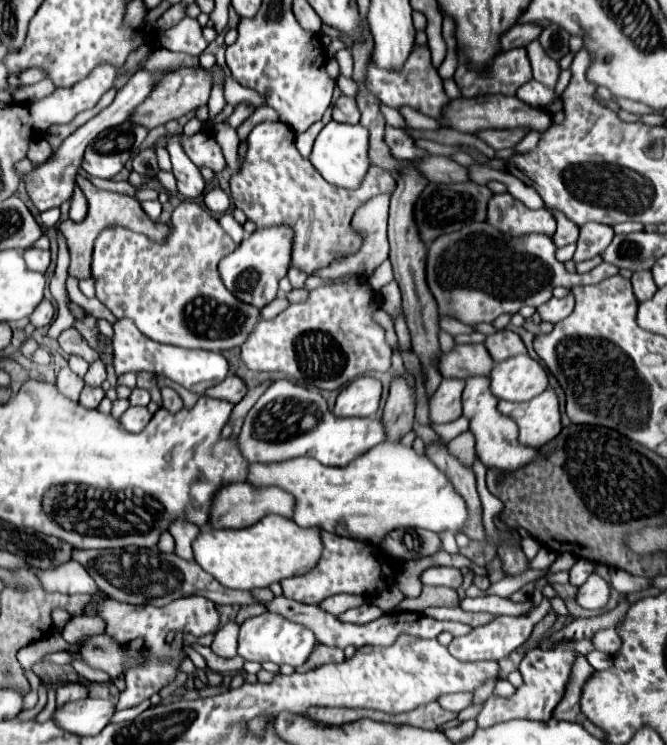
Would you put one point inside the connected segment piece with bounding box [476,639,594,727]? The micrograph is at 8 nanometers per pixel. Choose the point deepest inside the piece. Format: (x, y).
(545, 673)

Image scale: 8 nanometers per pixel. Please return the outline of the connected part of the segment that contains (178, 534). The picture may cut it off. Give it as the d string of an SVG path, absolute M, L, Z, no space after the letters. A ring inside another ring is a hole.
M178 519L178 523L172 523L168 527L168 531L172 533L174 541L176 541L176 547L174 547L174 553L182 559L190 559L194 561L194 553L192 553L192 543L194 539L198 537L198 531L200 527L186 521L186 519Z

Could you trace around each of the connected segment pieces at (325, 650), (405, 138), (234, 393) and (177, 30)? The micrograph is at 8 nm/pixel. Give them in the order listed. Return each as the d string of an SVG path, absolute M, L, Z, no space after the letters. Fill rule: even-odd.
M318 643L318 647L314 647L314 655L302 667L298 667L296 671L298 673L306 673L306 671L310 671L314 667L320 667L324 663L340 663L340 661L344 661L344 651L342 649L326 647L322 643Z
M386 125L384 141L390 147L390 153L394 153L394 159L422 159L426 155L424 149L414 145L414 139L404 129Z
M228 375L222 383L218 383L216 387L210 387L206 391L206 395L216 397L216 399L224 399L224 401L230 401L230 403L236 405L236 403L242 401L246 391L248 391L248 387L238 375Z
M184 17L178 25L174 25L168 31L157 35L156 43L170 51L184 51L184 53L190 53L196 57L208 45L208 41L202 35L200 23L196 19L190 19L190 17Z

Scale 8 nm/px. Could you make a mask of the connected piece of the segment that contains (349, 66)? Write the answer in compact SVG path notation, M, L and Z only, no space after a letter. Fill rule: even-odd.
M350 49L339 50L335 54L340 67L340 74L346 77L352 77L353 74L353 55Z

